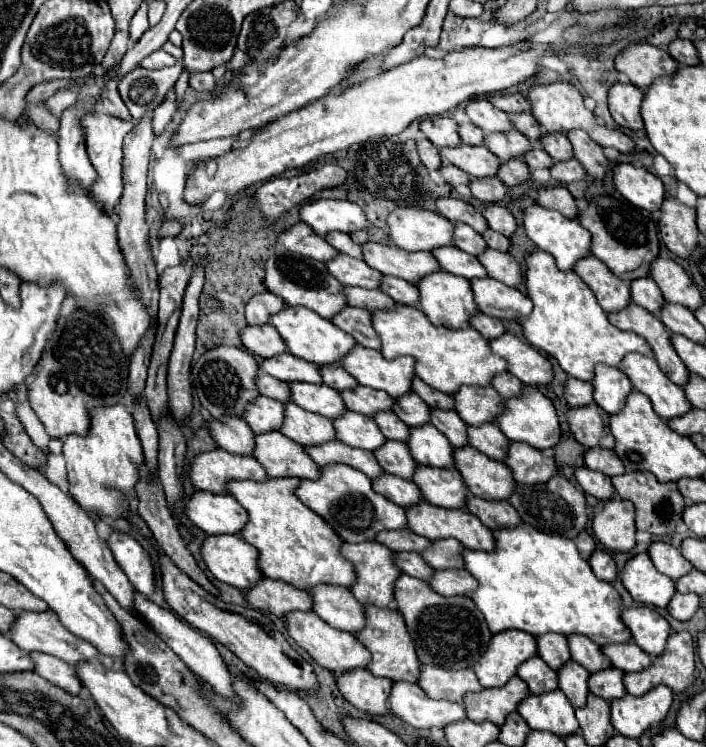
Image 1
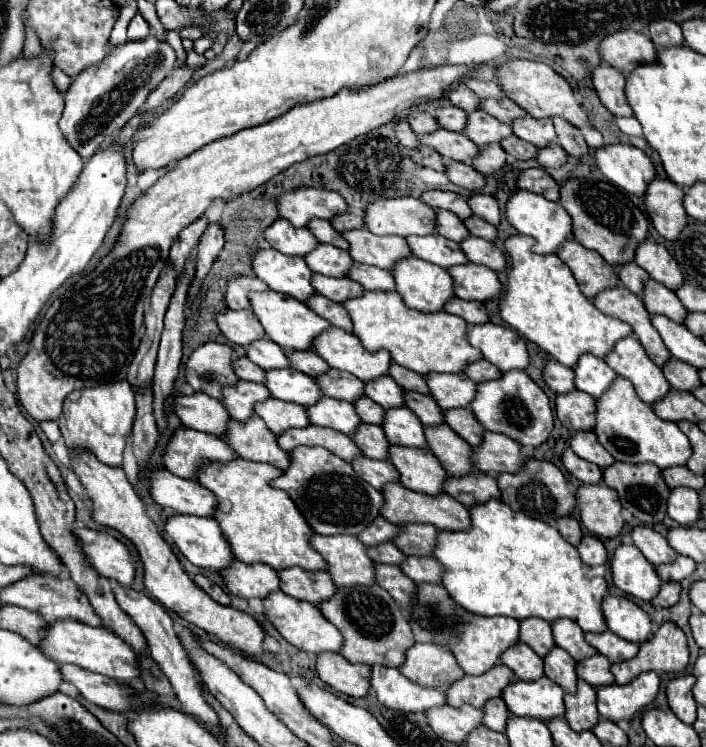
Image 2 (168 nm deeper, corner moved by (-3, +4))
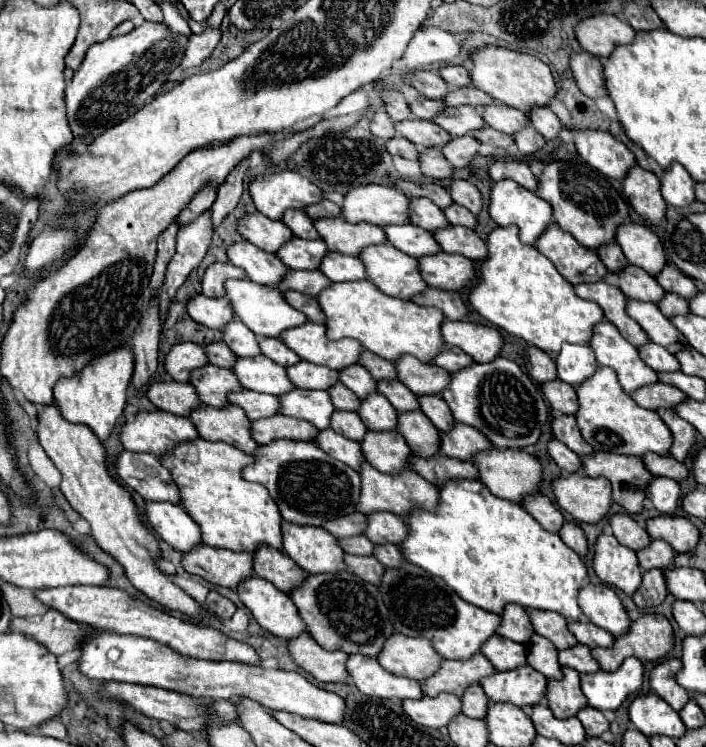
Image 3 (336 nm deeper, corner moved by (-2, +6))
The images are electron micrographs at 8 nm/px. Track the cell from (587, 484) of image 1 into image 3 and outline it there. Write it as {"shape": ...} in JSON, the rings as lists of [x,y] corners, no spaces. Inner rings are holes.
{"shape":[[[550,439],[548,443],[548,455],[550,459],[564,471],[568,473],[574,473],[574,471],[580,471],[582,463],[580,463],[580,457],[576,453],[572,453],[562,441],[558,439]]]}

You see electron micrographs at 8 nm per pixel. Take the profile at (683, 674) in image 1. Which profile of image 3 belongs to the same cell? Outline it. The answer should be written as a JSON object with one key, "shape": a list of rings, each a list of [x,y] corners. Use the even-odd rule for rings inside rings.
{"shape":[[[646,613],[638,621],[632,621],[630,623],[630,629],[624,635],[620,635],[618,639],[614,639],[614,645],[612,647],[594,647],[594,649],[590,649],[590,653],[600,663],[602,669],[614,671],[614,669],[618,669],[618,665],[626,657],[638,657],[642,661],[658,661],[658,659],[664,659],[670,653],[672,645],[674,645],[674,641],[672,641],[672,625],[670,625],[670,621],[664,615]]]}

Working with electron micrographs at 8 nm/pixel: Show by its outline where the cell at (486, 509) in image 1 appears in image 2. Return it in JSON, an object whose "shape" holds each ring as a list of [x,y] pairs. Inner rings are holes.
{"shape":[[[471,473],[465,477],[449,477],[445,481],[445,493],[455,497],[465,507],[483,505],[491,499],[501,499],[497,481],[487,473]]]}

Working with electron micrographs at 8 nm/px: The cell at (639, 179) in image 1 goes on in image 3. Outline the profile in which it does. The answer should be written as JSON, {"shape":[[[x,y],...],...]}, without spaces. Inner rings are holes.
{"shape":[[[570,129],[578,155],[612,179],[624,179],[626,169],[636,165],[632,151],[608,131],[598,129]]]}

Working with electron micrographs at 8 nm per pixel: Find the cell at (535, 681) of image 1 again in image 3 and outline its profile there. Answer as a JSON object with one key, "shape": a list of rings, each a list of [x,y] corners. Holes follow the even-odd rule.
{"shape":[[[494,635],[490,641],[486,641],[482,655],[494,665],[496,671],[510,671],[518,665],[526,665],[526,647],[500,635]]]}

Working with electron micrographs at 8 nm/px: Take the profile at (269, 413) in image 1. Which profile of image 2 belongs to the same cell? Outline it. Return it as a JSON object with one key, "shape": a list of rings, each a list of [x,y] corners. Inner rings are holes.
{"shape":[[[239,381],[235,387],[225,387],[225,409],[237,421],[247,421],[255,415],[255,403],[263,403],[271,399],[267,387],[251,381]]]}

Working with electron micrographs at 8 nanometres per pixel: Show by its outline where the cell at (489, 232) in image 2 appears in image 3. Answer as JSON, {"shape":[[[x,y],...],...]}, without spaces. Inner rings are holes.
{"shape":[[[452,203],[446,209],[442,209],[442,213],[446,215],[450,225],[462,225],[462,227],[470,227],[470,229],[476,227],[476,217],[466,207],[462,207],[462,205]]]}

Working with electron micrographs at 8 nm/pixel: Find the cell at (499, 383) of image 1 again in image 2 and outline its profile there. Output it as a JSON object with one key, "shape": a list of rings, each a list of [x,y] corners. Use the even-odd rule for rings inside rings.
{"shape":[[[481,359],[481,361],[471,363],[471,365],[465,369],[465,375],[471,377],[475,383],[485,383],[485,381],[499,379],[499,377],[501,377],[501,371],[499,371],[493,363],[489,363],[487,359]]]}

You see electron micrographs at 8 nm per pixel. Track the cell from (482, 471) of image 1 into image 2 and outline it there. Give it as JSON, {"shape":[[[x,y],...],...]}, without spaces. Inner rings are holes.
{"shape":[[[425,427],[425,437],[429,449],[437,455],[449,475],[467,475],[467,471],[475,471],[471,467],[471,445],[465,439],[459,439],[451,427]]]}

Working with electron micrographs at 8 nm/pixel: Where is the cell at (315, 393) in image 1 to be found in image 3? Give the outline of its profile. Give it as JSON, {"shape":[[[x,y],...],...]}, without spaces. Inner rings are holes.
{"shape":[[[264,355],[242,357],[242,359],[236,357],[232,373],[238,377],[240,385],[250,391],[282,395],[294,389],[294,385],[286,375],[286,369]]]}

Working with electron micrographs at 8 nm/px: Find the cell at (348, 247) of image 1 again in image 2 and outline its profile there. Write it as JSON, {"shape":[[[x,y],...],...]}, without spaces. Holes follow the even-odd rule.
{"shape":[[[313,219],[307,229],[319,239],[319,243],[329,243],[329,245],[335,245],[339,249],[347,249],[347,243],[343,239],[343,235],[339,231],[335,231],[331,227],[329,221],[323,221],[323,219]]]}

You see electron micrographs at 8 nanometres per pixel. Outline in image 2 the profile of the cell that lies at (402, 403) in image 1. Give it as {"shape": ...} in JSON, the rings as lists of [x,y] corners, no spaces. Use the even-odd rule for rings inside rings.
{"shape":[[[381,377],[377,381],[365,383],[365,393],[383,409],[389,407],[405,407],[403,403],[403,387],[399,387],[391,377]]]}

